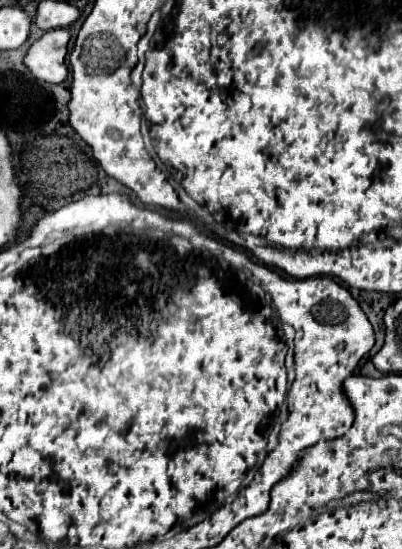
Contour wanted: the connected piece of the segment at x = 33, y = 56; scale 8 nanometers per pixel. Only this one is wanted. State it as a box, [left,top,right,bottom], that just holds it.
[24,28,70,84]

